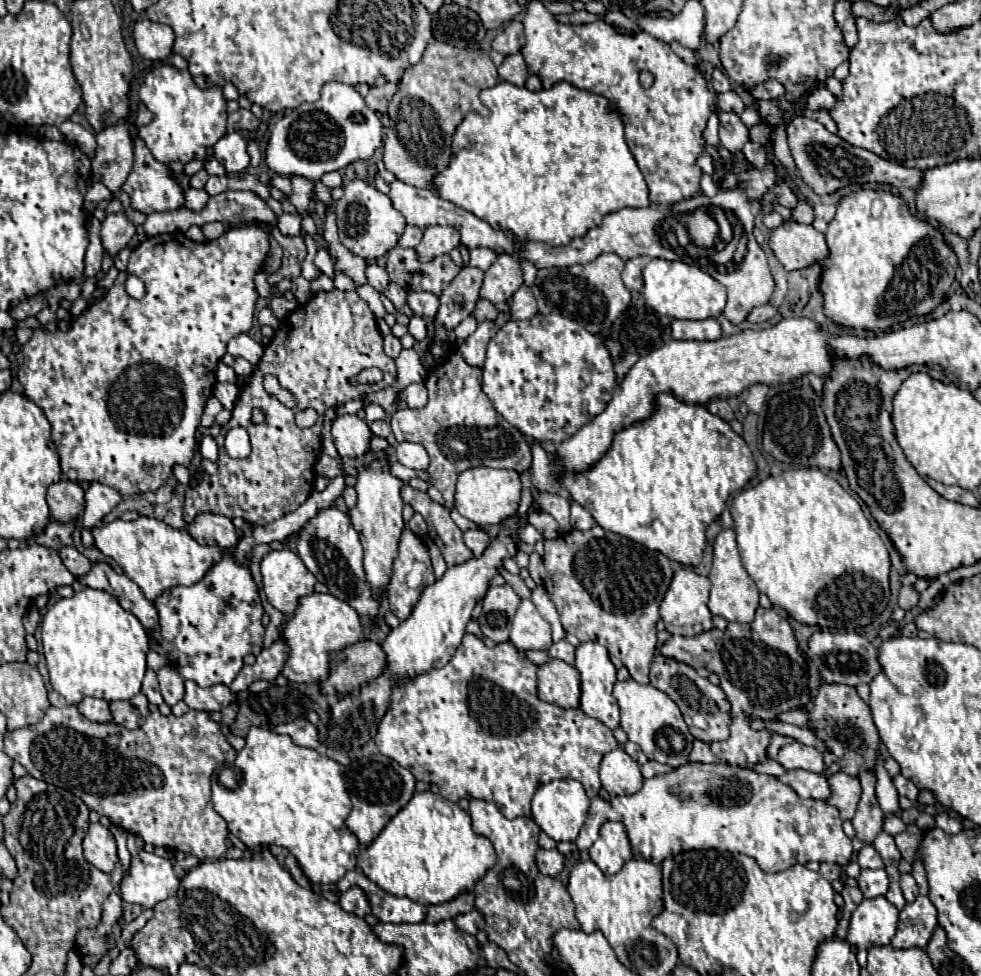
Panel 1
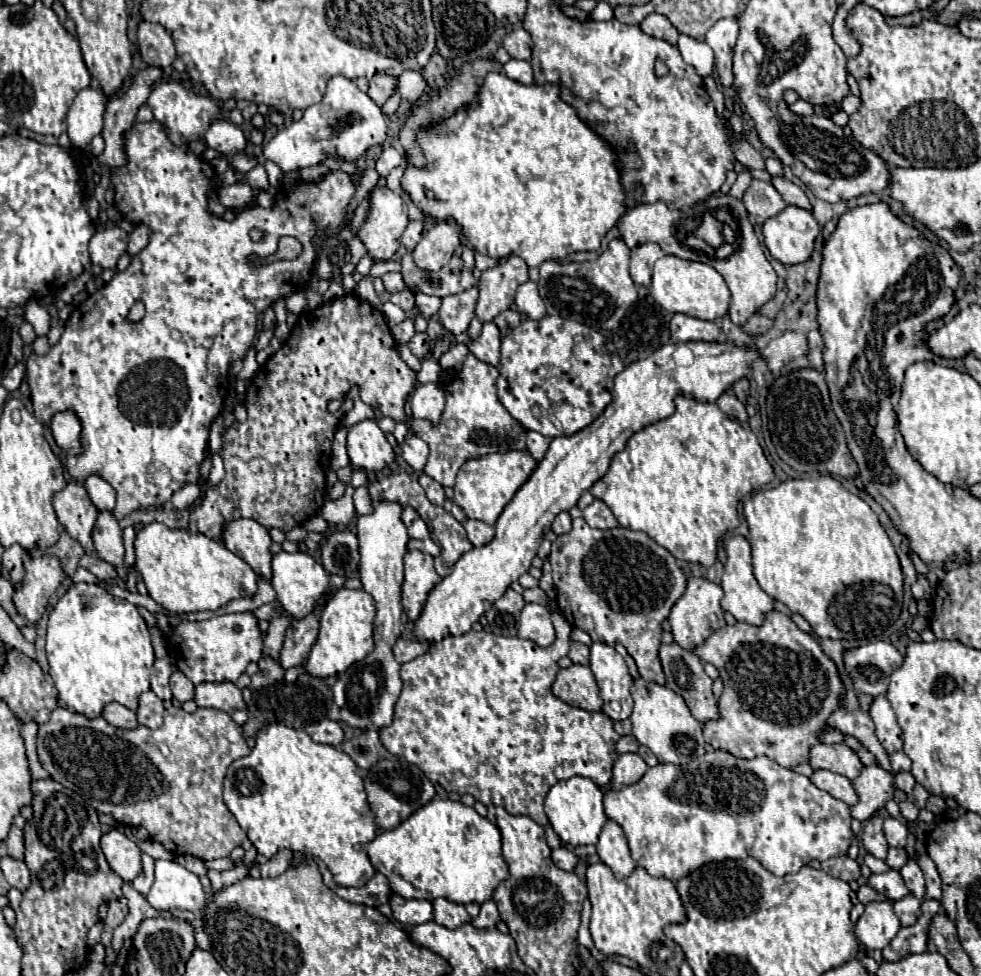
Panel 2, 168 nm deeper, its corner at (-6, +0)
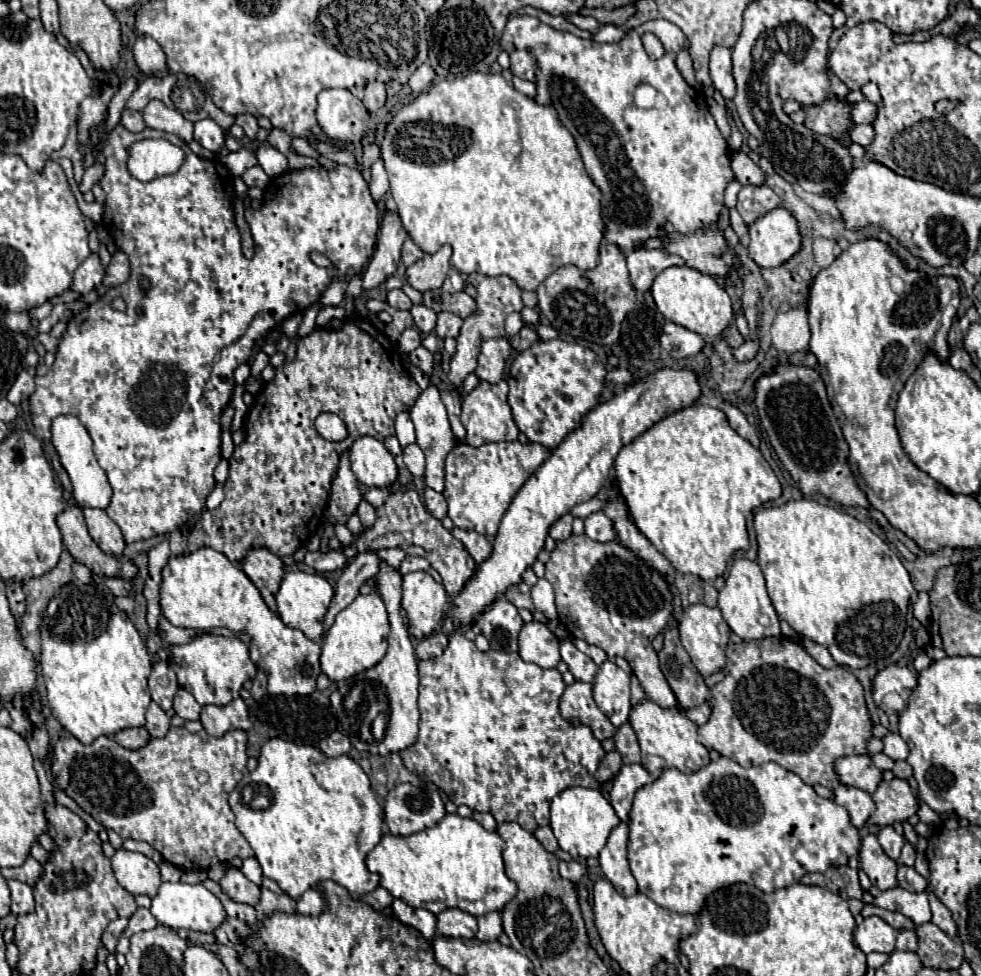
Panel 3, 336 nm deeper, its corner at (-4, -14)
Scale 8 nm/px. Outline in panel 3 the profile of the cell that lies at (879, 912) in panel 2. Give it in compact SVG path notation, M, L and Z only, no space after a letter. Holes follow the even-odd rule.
M878 916L864 918L864 922L854 932L854 944L864 952L894 952L896 944L896 930Z

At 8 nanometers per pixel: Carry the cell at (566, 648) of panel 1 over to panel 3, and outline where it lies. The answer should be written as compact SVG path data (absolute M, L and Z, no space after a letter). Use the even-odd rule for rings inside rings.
M562 642L560 652L562 652L562 660L568 664L568 670L574 674L576 680L582 680L582 682L594 680L598 666L592 662L592 658L582 654L572 642Z

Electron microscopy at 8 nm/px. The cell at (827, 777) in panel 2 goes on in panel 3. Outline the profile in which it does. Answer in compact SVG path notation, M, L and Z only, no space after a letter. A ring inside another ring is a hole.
M836 786L832 790L832 796L834 796L834 802L844 806L850 814L850 822L856 826L856 828L862 828L868 820L868 816L874 812L874 802L870 798L868 792L864 790L858 790L858 788L852 788L852 786Z

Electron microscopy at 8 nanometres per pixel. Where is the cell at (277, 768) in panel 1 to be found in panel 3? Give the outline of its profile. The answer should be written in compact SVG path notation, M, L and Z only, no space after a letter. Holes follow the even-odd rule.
M270 738L262 746L258 768L236 784L228 802L236 816L236 828L254 850L264 876L274 880L292 898L300 898L322 880L334 880L344 886L354 900L378 886L378 874L368 872L364 860L382 838L382 808L376 802L368 776L350 756L328 758L314 746Z

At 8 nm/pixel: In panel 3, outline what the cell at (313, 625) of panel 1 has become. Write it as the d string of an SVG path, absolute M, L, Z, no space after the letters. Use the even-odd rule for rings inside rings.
M376 592L368 596L358 596L348 608L338 612L332 628L322 640L320 654L322 674L326 674L328 680L332 682L340 682L350 676L356 676L358 672L364 672L366 668L372 668L386 654L386 636L388 636L388 616L380 596Z

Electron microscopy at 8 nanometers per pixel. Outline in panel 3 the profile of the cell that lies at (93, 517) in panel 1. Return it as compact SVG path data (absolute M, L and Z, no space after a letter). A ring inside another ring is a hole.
M66 414L66 416L58 416L52 420L50 432L52 432L52 444L60 456L60 462L72 480L72 486L74 486L72 494L74 494L76 502L82 508L106 510L110 506L112 490L110 490L110 484L106 480L106 474L102 472L102 468L98 466L98 462L94 458L92 440L90 440L90 434L86 432L86 428L80 424L80 420L76 416Z

